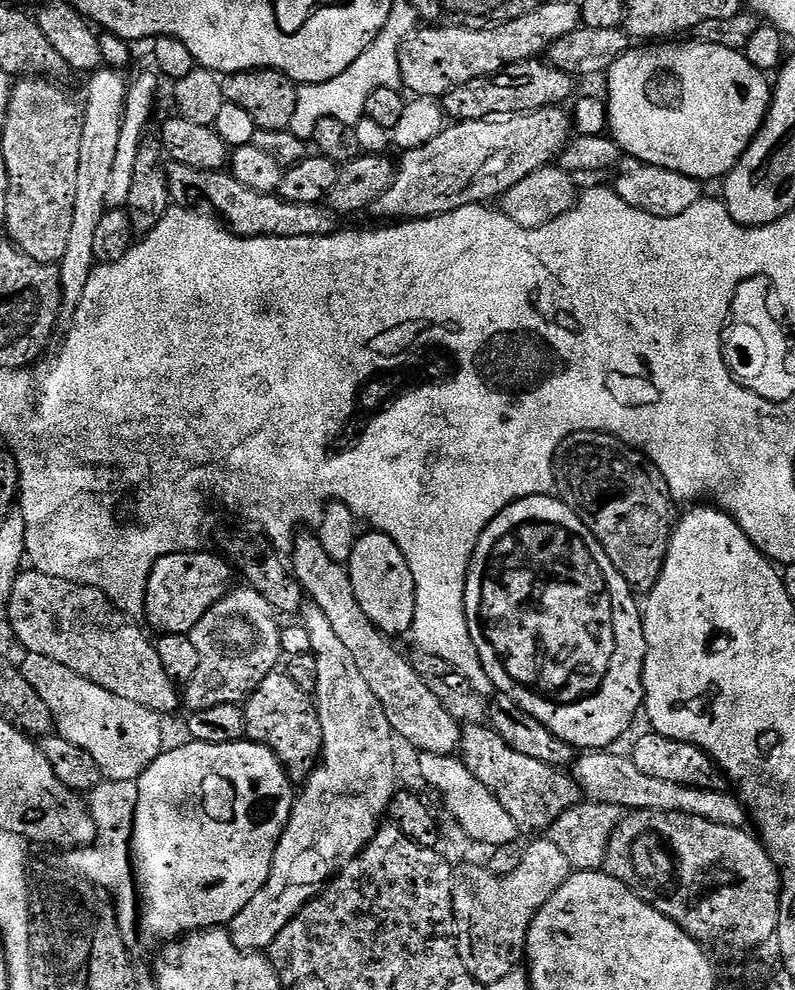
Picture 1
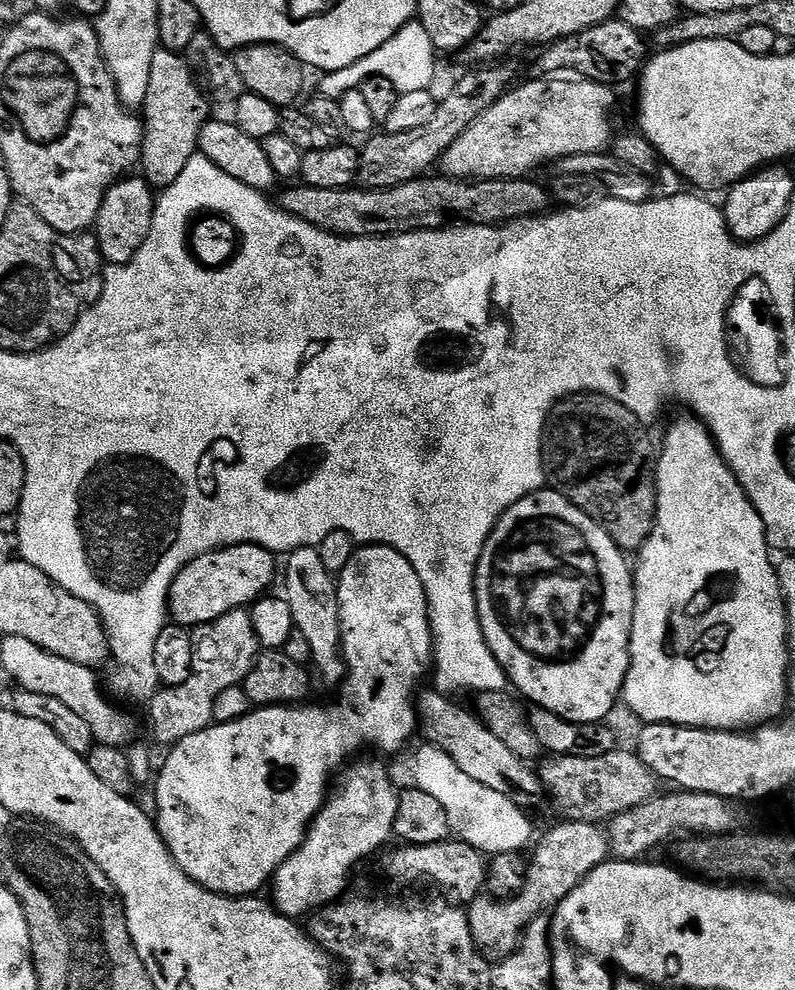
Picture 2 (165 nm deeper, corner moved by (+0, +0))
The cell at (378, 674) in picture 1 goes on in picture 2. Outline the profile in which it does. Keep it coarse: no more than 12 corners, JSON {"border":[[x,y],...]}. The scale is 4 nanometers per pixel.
{"border":[[421,691],[431,747],[486,790],[531,810],[537,769],[443,691]]}

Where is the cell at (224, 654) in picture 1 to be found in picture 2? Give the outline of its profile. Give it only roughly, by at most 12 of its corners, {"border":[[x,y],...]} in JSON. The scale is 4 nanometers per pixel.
{"border":[[248,608],[191,629],[194,666],[147,709],[165,746],[210,727],[262,652]]}

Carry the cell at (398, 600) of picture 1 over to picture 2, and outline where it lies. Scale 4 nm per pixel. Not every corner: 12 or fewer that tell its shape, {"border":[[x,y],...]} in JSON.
{"border":[[357,547],[327,712],[171,745],[154,819],[195,884],[252,896],[359,748],[418,732],[422,578]]}

